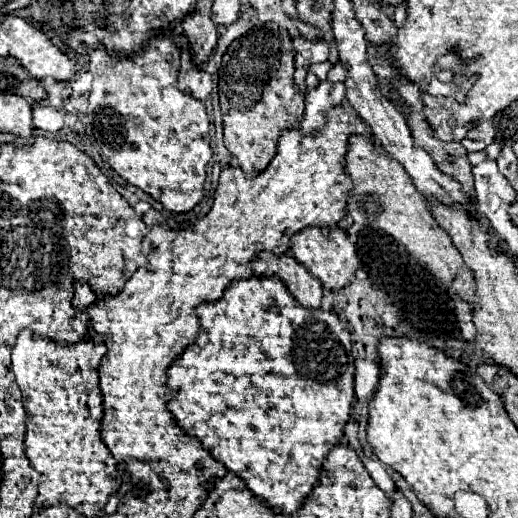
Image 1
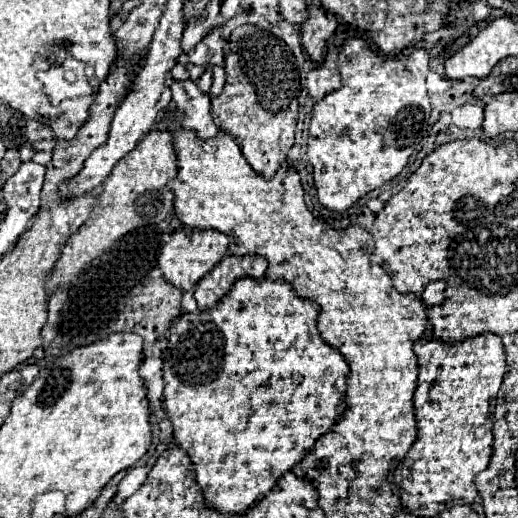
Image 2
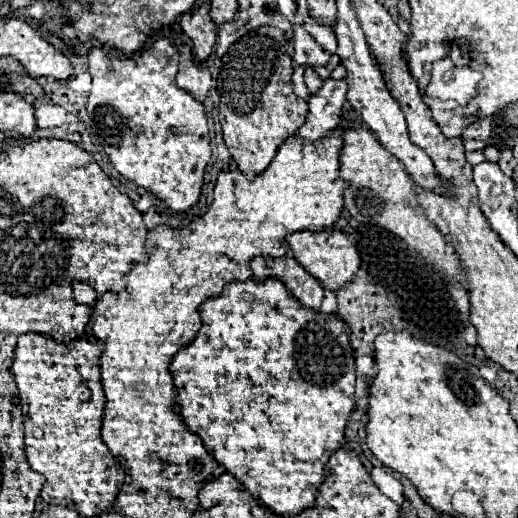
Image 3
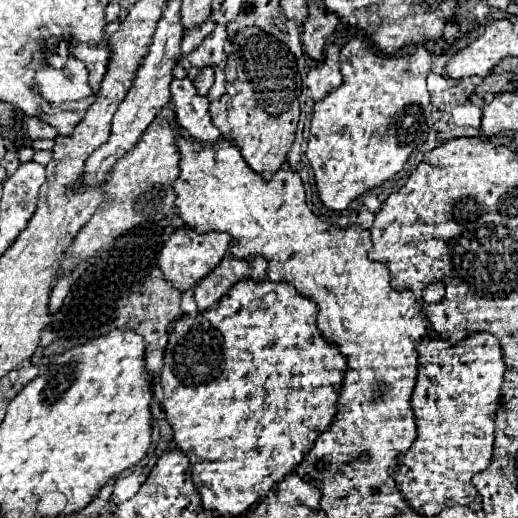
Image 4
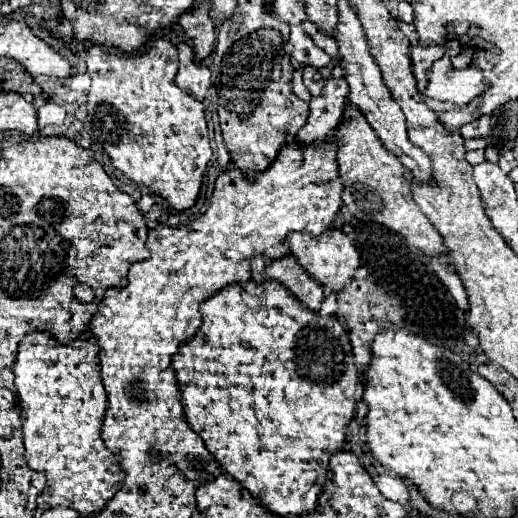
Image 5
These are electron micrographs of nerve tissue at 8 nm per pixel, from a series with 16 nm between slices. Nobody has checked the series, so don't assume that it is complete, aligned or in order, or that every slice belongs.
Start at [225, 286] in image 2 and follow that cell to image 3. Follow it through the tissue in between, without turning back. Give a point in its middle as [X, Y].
[298, 281]

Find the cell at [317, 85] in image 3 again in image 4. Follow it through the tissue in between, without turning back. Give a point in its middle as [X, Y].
[204, 82]

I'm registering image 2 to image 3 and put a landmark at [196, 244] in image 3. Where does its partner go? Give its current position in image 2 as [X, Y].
[321, 244]

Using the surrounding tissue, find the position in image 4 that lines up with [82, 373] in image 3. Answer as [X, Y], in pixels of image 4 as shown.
[435, 373]

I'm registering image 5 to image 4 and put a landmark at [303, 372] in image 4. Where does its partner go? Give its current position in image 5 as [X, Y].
[214, 372]

